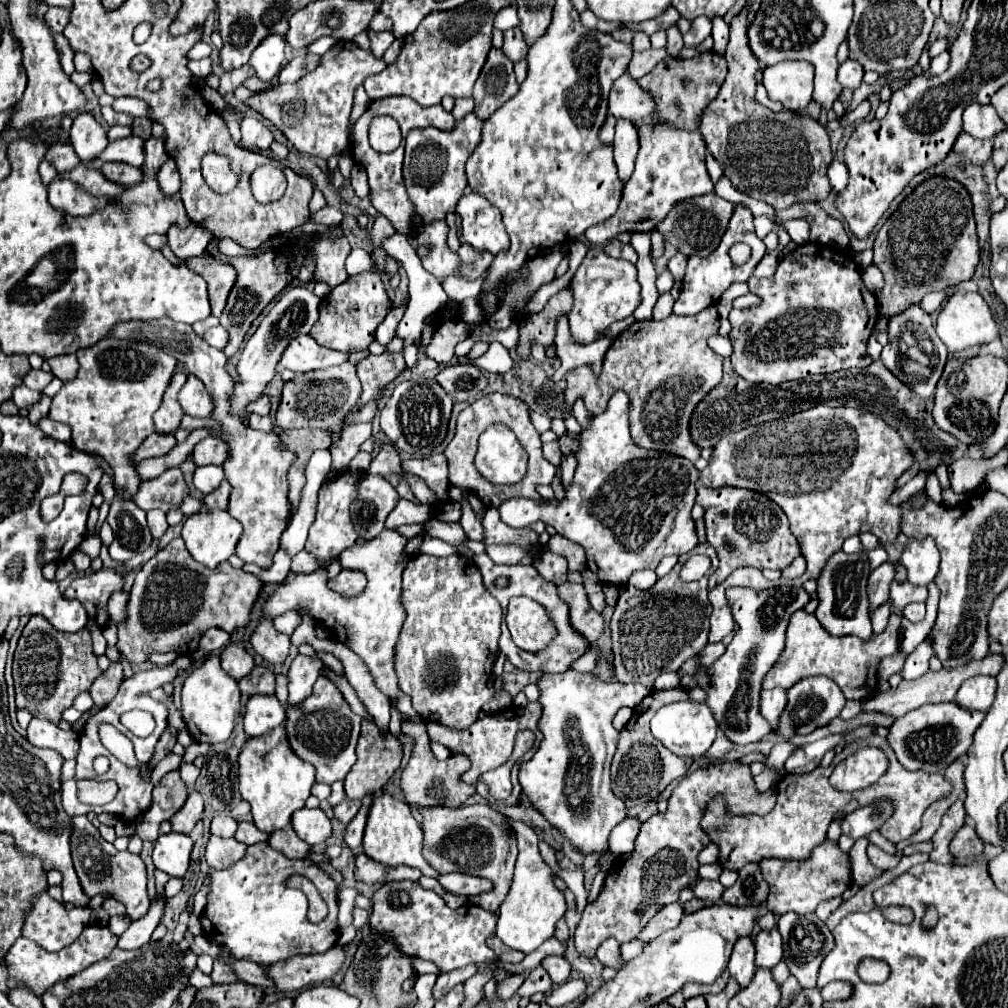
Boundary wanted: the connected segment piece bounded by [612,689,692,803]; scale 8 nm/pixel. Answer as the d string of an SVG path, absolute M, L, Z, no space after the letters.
M668 689L668 691L652 691L646 699L642 699L642 703L634 709L632 719L628 721L628 725L620 731L620 743L618 743L618 751L614 755L612 761L612 789L620 799L626 799L626 803L630 803L630 799L636 797L646 797L646 799L654 799L658 797L668 783L672 783L674 779L686 775L688 767L692 765L692 759L686 757L678 757L672 751L666 751L666 747L662 747L662 743L658 743L652 735L650 735L650 719L652 715L674 701L686 701L690 699L682 689Z

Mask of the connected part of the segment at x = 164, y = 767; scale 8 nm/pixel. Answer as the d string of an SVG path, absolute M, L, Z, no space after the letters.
M169 753L166 757L164 757L153 769L151 774L151 781L154 786L156 786L160 779L168 772L178 769L180 763L182 761L182 757Z

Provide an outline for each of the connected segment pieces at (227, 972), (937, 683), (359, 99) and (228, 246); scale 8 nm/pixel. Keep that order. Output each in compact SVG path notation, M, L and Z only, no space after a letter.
M218 957L218 961L214 961L214 969L212 969L210 977L212 977L214 983L230 983L230 981L234 983L234 981L238 981L234 971L232 971L232 967L222 957Z
M988 655L986 659L978 661L978 663L968 663L966 667L958 667L958 669L950 669L946 671L946 679L944 679L944 669L938 673L928 671L926 675L912 680L902 681L899 686L891 688L885 692L878 692L862 701L862 711L876 711L882 715L890 715L894 719L900 719L902 715L906 715L912 709L918 709L926 703L944 703L944 701L952 701L956 691L960 689L960 685L976 675L998 675L998 671L1002 669L1002 655Z
M359 85L354 94L354 104L350 115L350 121L349 121L350 141L352 138L351 127L369 107L369 102L370 99L368 99L368 95L364 89L364 86Z
M220 239L220 247L222 247L222 253L228 253L228 255L254 255L256 253L256 251L246 251L246 249L238 247L230 239Z

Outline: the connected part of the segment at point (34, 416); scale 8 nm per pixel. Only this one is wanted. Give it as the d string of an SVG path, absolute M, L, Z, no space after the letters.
M44 395L42 401L30 409L30 415L28 415L30 423L34 423L34 427L38 427L40 419L44 419L48 415L48 409L50 409L50 399Z

